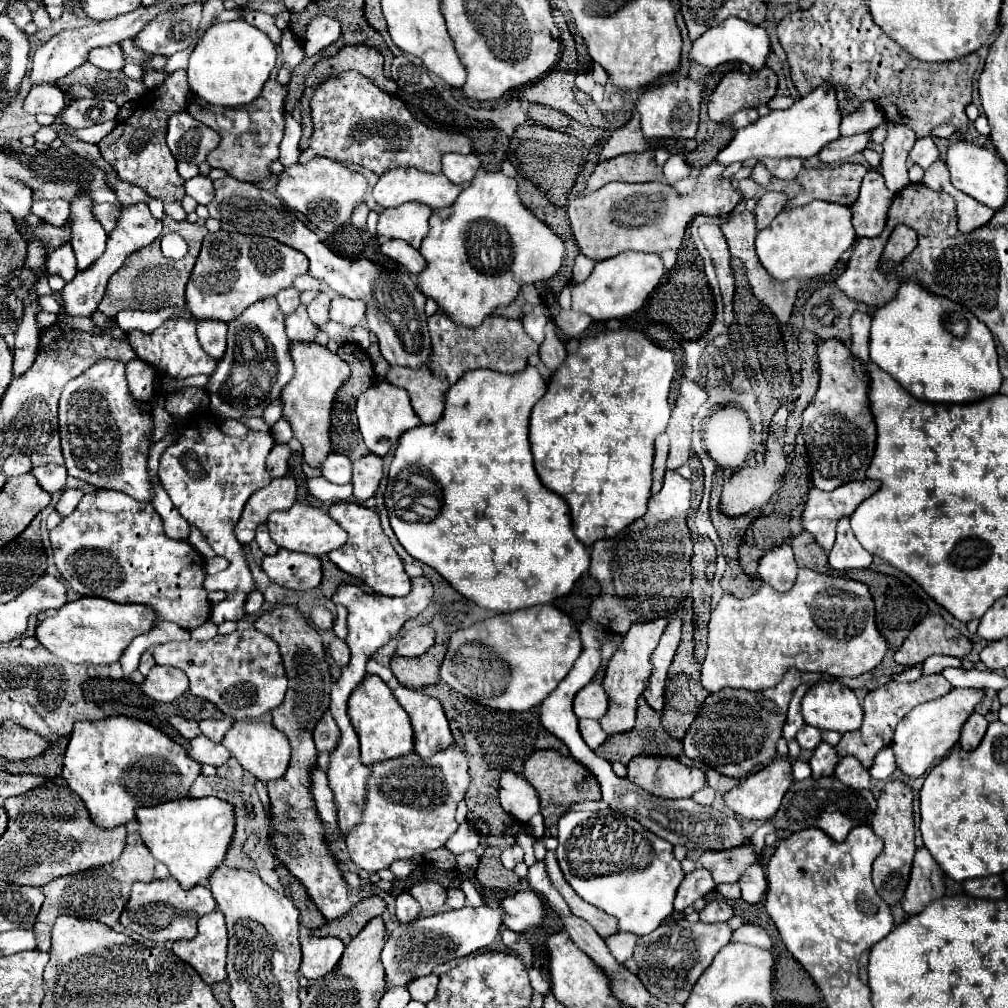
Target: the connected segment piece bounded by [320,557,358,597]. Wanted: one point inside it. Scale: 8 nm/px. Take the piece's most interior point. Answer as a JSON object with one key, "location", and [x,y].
{"location":[333,577]}

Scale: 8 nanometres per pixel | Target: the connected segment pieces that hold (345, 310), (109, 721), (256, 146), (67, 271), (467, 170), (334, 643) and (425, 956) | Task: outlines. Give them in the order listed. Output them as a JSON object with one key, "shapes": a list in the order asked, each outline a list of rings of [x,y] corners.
{"shapes":[[[[334,297],[332,299],[332,309],[330,309],[330,319],[356,327],[364,319],[366,307],[362,301],[348,299],[348,297]]],[[[126,715],[76,723],[62,769],[68,787],[80,795],[90,819],[102,829],[134,821],[138,807],[188,797],[200,773],[200,765],[188,757],[184,747],[150,723]]],[[[270,79],[262,93],[248,105],[244,105],[244,111],[250,117],[250,125],[242,133],[230,133],[230,131],[218,131],[220,133],[220,147],[216,147],[208,155],[208,163],[212,167],[226,169],[230,177],[236,177],[240,181],[258,181],[268,175],[268,165],[278,157],[280,141],[284,137],[284,97],[286,89],[278,81]]],[[[64,243],[60,247],[56,247],[54,253],[50,253],[48,257],[48,273],[50,275],[60,275],[66,283],[74,279],[74,275],[78,273],[76,269],[76,257],[74,251],[70,247],[70,243]]],[[[446,153],[442,157],[442,173],[458,185],[470,183],[480,167],[480,159],[470,153],[470,155],[460,155],[460,153]]],[[[334,637],[334,639],[328,643],[328,651],[330,651],[332,659],[334,659],[338,665],[344,665],[344,663],[350,659],[350,649],[348,649],[348,645],[346,645],[342,639],[338,639],[338,637]]],[[[466,905],[458,911],[442,911],[428,917],[418,917],[406,925],[398,925],[394,931],[386,935],[386,945],[382,949],[382,965],[386,969],[386,987],[398,987],[408,985],[416,977],[430,975],[438,965],[444,965],[446,961],[452,961],[456,957],[466,957],[482,947],[488,947],[498,937],[498,929],[502,927],[502,909],[496,905],[482,905],[478,909]]]]}

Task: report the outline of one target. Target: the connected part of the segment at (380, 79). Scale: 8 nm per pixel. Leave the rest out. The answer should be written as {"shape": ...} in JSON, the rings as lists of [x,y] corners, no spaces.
{"shape":[[[346,45],[346,47],[342,47],[334,57],[322,59],[322,61],[318,61],[318,63],[314,65],[314,69],[312,69],[312,71],[308,73],[308,77],[306,77],[306,89],[304,89],[304,95],[302,95],[302,99],[300,99],[300,107],[302,107],[302,139],[300,139],[300,149],[306,149],[306,147],[308,147],[308,139],[310,139],[310,135],[312,135],[312,119],[310,119],[310,105],[308,105],[308,101],[310,101],[312,93],[314,93],[314,89],[318,87],[318,83],[322,83],[328,75],[336,75],[336,73],[344,73],[344,71],[358,71],[358,73],[366,75],[368,79],[372,79],[382,91],[394,95],[394,93],[398,91],[398,85],[396,85],[396,81],[384,77],[382,65],[384,65],[384,57],[382,57],[376,49],[370,49],[370,47],[366,47],[366,45]]]}

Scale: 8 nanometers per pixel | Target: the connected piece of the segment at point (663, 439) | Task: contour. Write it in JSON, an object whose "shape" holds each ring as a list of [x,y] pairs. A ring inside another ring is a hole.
{"shape":[[[666,433],[658,435],[656,439],[656,455],[654,455],[654,485],[652,495],[656,495],[662,489],[664,473],[666,473],[666,457],[668,457],[668,437]]]}

